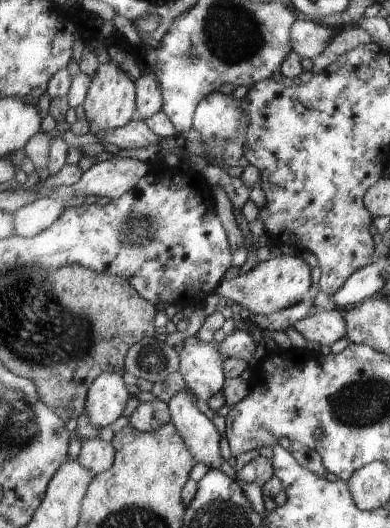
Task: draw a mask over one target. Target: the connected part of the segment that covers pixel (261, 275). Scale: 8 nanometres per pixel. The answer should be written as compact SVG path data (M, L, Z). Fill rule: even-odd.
M281 254L279 257L258 263L255 268L241 276L227 281L222 280L215 293L241 307L246 307L251 313L269 316L308 299L310 287L312 275L308 263L305 263L299 254L292 256Z

